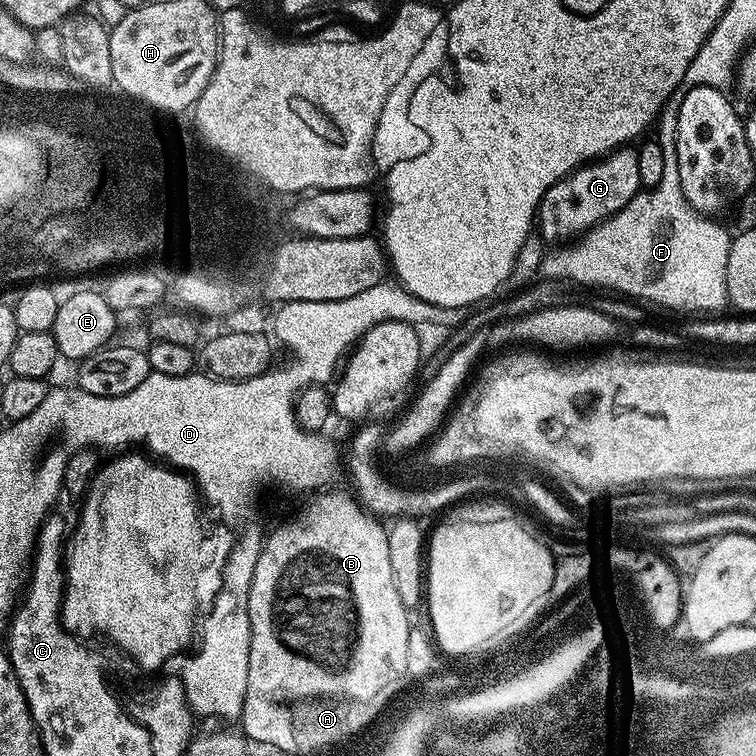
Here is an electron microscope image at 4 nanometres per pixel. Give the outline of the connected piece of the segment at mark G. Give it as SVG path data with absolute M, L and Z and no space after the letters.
M625 146L617 148L615 152L609 152L607 156L601 156L598 160L593 160L591 164L583 164L566 178L554 182L554 186L550 186L550 190L546 190L544 196L578 196L578 224L580 226L584 224L590 229L604 220L611 220L612 216L625 208L641 190L642 185L638 178L638 151L635 147Z

